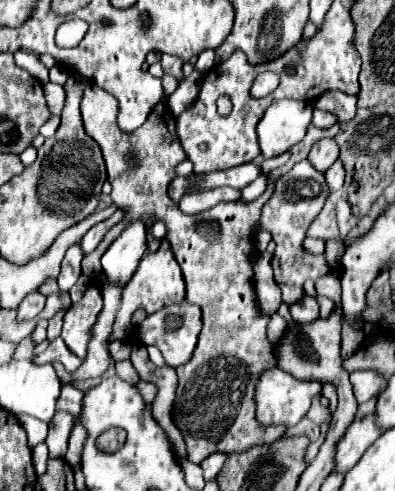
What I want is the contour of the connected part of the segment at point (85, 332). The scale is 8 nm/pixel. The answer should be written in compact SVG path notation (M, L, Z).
M90 283L84 297L78 303L74 303L64 315L62 339L82 359L86 357L92 327L96 323L96 313L100 313L100 309L102 309L102 291L98 289L96 283Z

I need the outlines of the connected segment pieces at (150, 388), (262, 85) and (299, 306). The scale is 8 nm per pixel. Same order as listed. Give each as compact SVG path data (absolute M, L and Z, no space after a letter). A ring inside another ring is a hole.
M140 381L137 383L137 389L139 391L139 393L141 394L141 396L143 397L143 399L150 405L152 405L156 394L158 392L157 387L150 382L146 382L146 381Z
M260 73L252 85L252 97L266 97L278 87L278 75L276 73Z
M304 295L300 301L290 305L290 315L298 323L308 323L308 321L316 319L318 317L318 303L316 303L316 299L310 297L310 295Z

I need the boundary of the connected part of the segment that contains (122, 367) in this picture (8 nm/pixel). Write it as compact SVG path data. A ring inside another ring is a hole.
M120 361L120 363L116 363L116 375L118 375L122 381L140 381L140 375L138 375L138 371L132 367L130 361Z

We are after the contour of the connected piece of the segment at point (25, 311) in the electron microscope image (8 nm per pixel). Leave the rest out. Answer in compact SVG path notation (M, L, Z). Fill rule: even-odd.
M30 293L18 307L18 321L30 321L44 309L46 297L42 293Z

